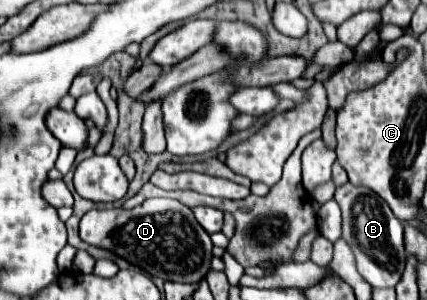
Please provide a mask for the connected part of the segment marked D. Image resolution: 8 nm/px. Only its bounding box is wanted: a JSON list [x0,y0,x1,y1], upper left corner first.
[79,198,213,282]

